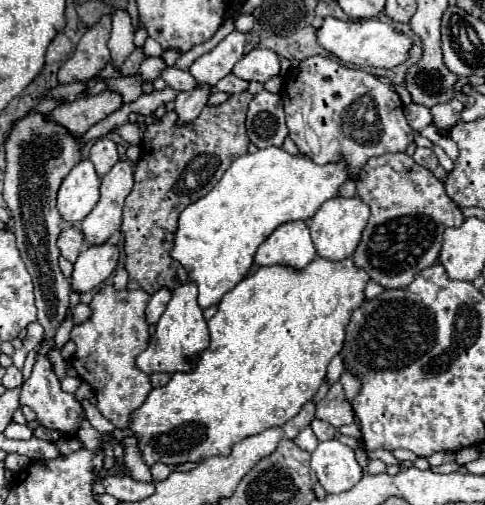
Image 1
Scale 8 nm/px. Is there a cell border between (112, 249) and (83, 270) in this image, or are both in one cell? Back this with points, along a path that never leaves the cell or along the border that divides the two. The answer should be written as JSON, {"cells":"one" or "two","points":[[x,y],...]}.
{"cells":"one","points":[[88,262]]}

